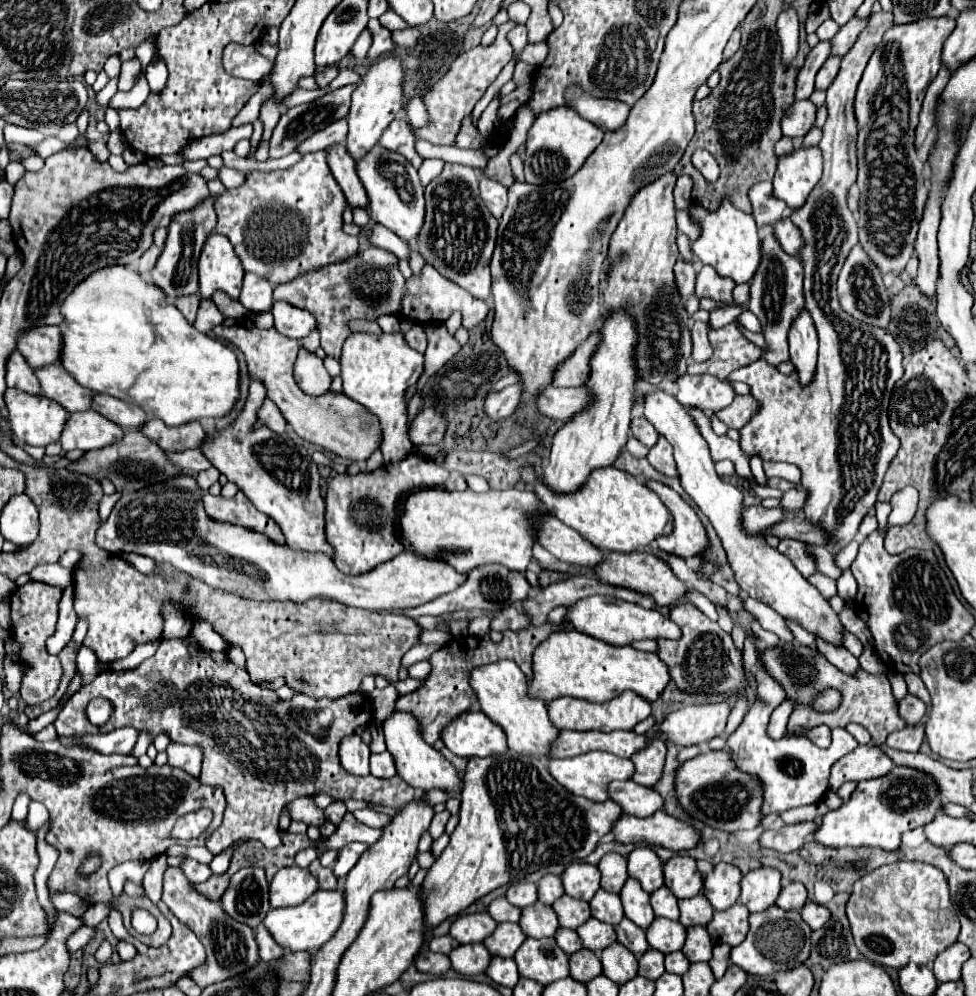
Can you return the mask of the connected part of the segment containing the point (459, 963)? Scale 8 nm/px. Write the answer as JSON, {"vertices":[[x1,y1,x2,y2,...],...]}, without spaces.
{"vertices":[[464,944,450,952,452,968,464,976,484,974,486,966,490,964,490,958,492,956,484,944]]}

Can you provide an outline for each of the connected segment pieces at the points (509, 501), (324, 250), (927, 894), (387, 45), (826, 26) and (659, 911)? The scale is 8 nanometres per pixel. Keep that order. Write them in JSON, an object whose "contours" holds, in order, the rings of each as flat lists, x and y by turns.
{"contours":[[[442,488,418,490,404,498,400,542,404,550,418,552,422,558,438,558,458,572,468,572,484,564,502,564,524,572,534,560,532,514,540,510,534,492,490,490,486,494,448,492]],[[324,150,306,154,298,164,286,170,250,172,250,174,256,174,256,176,250,176,254,182,246,178,244,186,226,190,214,202,214,210,218,216,216,232,226,234,238,258,242,260,244,268,254,268,254,274,266,278,270,284,276,286,280,282,288,282,296,278,302,272,318,270,322,266,346,260,358,252,358,238,342,232,342,212,348,206,348,202,326,164]],[[902,860,864,874,854,882,846,914,856,948,870,962,896,970,910,962,932,966,936,956,950,948,960,934,960,922,950,902,946,876,942,870,924,862]],[[370,20,368,22,368,28,370,28,372,38,374,38,372,48,368,52,368,58,370,60,374,60,374,58,378,58,378,56,394,50,394,44,392,44,392,38,390,38,390,30,386,30,378,20]],[[828,18,826,22,822,22,820,26,818,26,818,30,816,30,816,34,818,34,818,38,820,40,830,40,830,38,834,38,836,36,836,32,840,30,840,26,832,20,832,18]],[[666,886,658,888,658,890,650,896,650,902,652,902,652,908,654,908,654,914,656,914,656,916,668,918,668,920,678,920,678,918,680,918,678,898,670,892,670,888,666,888]]]}

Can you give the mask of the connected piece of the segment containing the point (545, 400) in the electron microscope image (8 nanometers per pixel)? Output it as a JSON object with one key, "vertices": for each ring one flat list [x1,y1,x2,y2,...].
{"vertices":[[546,386,534,396,534,404,538,412,556,420,570,420,572,414,582,410,590,400,590,392,586,388,554,388]]}

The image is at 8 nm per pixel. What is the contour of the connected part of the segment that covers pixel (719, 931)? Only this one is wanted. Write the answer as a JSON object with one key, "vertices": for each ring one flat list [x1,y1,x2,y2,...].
{"vertices":[[734,904,724,912,714,912,712,922,706,926,712,938,712,944,730,944,738,946,748,932,750,912,742,904]]}

